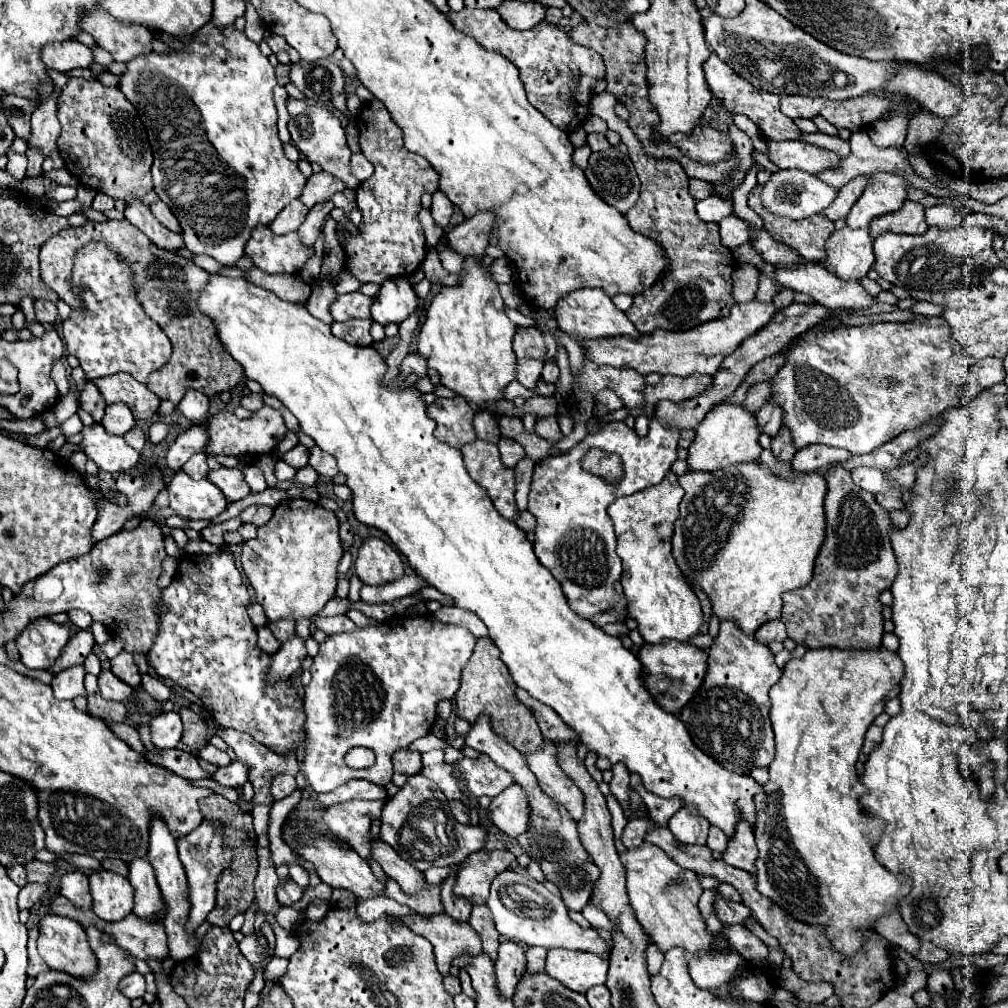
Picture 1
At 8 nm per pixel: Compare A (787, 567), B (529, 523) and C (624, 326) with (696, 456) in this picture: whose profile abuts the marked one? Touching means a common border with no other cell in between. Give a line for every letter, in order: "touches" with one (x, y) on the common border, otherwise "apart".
A: touches (723, 467)
B: apart
C: apart

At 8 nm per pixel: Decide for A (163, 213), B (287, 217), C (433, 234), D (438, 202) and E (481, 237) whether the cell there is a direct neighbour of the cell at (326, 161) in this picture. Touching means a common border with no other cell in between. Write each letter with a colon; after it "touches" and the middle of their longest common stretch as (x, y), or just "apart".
A: apart
B: apart
C: apart
D: apart
E: apart

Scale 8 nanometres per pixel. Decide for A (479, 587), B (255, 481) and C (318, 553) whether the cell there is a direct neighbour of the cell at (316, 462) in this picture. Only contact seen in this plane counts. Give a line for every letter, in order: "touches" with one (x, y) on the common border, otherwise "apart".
A: touches (331, 455)
B: apart
C: apart

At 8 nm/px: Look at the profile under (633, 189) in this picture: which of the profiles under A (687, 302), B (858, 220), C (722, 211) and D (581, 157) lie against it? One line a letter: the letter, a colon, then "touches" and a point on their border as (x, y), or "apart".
A: touches (637, 177)
B: apart
C: apart
D: touches (588, 161)

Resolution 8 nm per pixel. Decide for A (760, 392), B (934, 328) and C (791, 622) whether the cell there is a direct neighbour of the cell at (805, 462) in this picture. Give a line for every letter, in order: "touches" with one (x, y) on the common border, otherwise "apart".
A: apart
B: touches (827, 445)
C: touches (832, 464)

